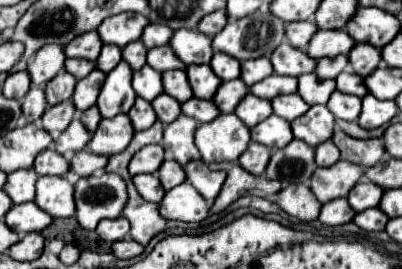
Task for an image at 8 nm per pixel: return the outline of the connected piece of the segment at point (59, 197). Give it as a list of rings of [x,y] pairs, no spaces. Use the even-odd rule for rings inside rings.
[[[40,177],[36,183],[36,205],[52,217],[72,217],[74,185],[66,177]]]

